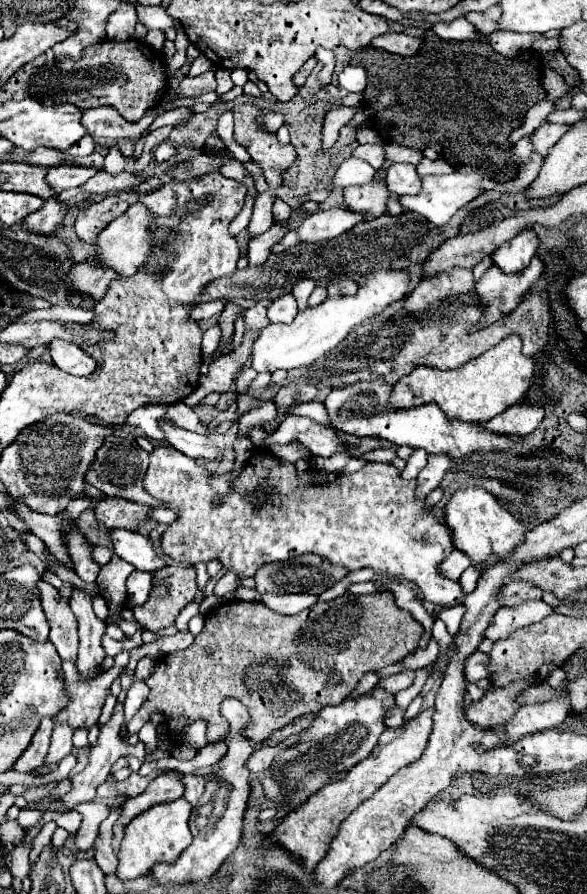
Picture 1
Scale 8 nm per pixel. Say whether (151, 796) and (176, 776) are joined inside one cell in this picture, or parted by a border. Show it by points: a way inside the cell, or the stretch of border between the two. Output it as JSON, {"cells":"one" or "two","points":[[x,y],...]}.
{"cells":"one","points":[[163,785]]}

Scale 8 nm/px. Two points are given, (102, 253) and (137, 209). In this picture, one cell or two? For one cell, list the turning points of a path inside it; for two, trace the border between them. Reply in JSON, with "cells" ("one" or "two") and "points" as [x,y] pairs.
{"cells":"one","points":[[106,253]]}

